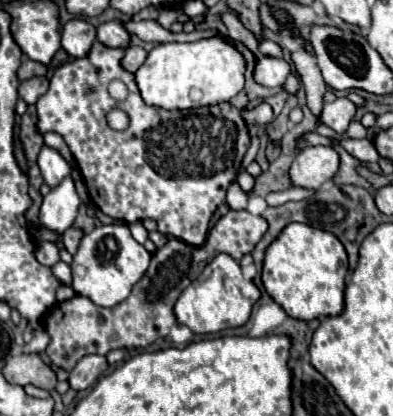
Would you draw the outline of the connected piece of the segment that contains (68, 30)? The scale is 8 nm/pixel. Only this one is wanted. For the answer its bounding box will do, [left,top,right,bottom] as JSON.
[61,18,97,58]

